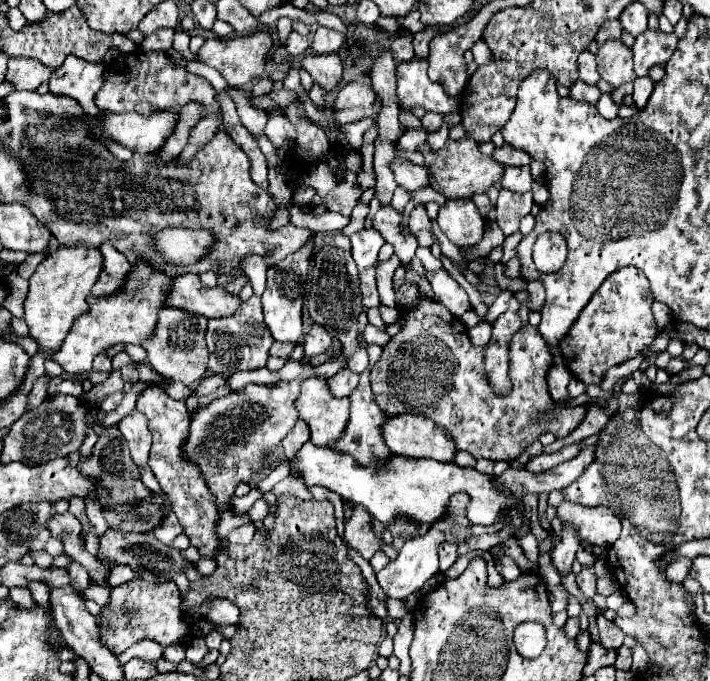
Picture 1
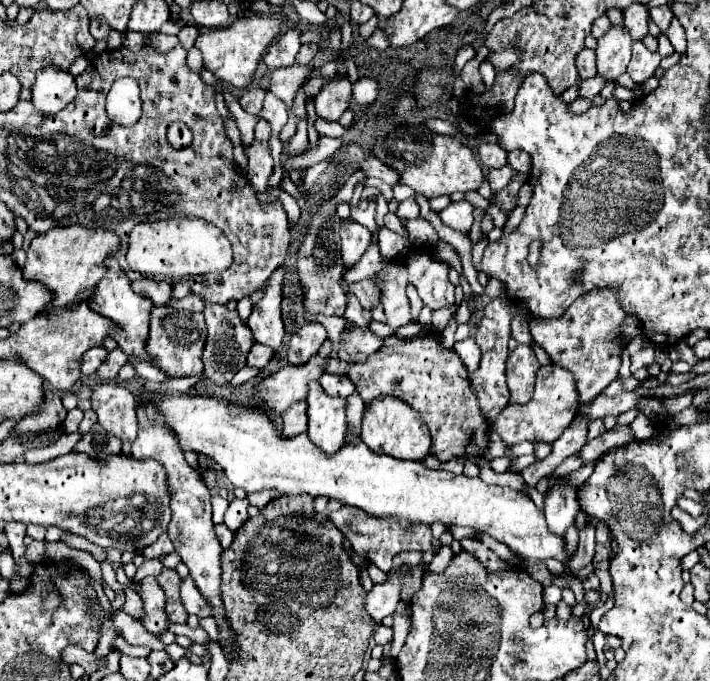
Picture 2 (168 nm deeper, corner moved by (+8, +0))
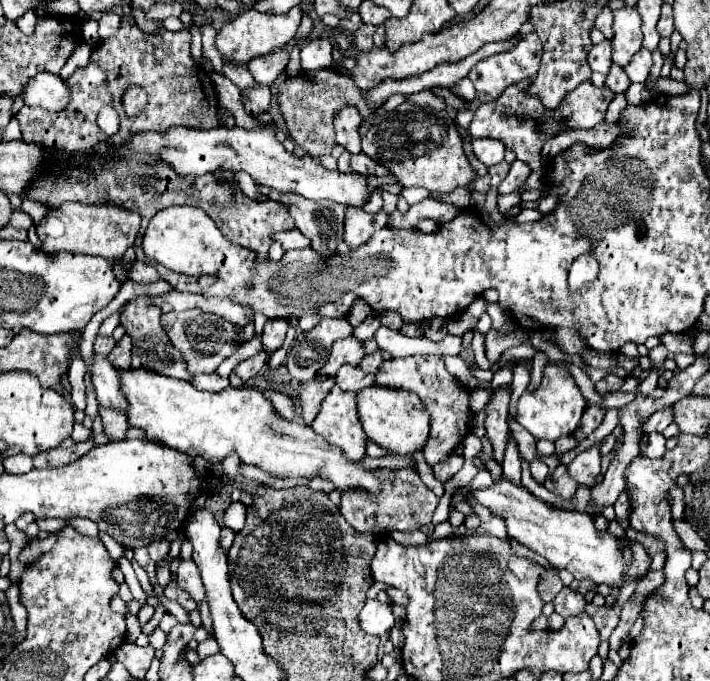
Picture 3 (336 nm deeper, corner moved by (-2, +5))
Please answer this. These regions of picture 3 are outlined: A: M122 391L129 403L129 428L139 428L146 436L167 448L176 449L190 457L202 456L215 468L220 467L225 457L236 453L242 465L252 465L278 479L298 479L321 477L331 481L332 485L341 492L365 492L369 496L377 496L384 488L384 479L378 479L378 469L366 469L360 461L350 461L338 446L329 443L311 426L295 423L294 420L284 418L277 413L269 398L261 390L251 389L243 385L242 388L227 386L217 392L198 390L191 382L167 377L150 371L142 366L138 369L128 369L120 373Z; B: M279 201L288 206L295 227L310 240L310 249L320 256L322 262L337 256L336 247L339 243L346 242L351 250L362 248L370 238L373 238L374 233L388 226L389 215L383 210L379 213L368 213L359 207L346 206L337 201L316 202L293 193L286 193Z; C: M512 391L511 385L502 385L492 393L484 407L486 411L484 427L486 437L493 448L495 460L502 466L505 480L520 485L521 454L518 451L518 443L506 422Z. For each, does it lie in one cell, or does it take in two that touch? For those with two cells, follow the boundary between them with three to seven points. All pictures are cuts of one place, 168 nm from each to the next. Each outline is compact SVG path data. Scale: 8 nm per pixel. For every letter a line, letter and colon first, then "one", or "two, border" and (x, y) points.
A: one
B: two, border (348, 206), (345, 209), (344, 215), (344, 241)
C: two, border (509, 431), (505, 440), (501, 463)

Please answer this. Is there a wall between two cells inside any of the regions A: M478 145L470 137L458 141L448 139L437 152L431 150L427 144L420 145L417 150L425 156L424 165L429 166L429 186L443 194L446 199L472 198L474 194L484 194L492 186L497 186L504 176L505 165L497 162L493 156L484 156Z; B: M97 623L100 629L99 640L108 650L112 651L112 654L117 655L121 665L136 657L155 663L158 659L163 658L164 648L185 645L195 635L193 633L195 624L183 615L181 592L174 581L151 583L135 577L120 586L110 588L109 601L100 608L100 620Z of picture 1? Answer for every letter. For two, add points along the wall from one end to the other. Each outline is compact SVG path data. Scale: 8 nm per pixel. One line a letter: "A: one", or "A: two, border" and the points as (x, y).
A: one
B: two, border (162, 649), (152, 639), (141, 639), (117, 655)

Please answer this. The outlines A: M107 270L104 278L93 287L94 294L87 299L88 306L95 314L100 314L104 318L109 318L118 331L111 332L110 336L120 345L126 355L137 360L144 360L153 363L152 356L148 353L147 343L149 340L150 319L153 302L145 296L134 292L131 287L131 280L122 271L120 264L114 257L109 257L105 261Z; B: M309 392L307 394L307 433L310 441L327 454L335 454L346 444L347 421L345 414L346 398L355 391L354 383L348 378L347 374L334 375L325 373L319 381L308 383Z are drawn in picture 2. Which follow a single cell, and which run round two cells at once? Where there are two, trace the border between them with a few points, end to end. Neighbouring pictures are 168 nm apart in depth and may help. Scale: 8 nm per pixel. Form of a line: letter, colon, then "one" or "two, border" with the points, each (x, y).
A: one
B: two, border (319, 380), (321, 388), (330, 396), (341, 396), (345, 399)

